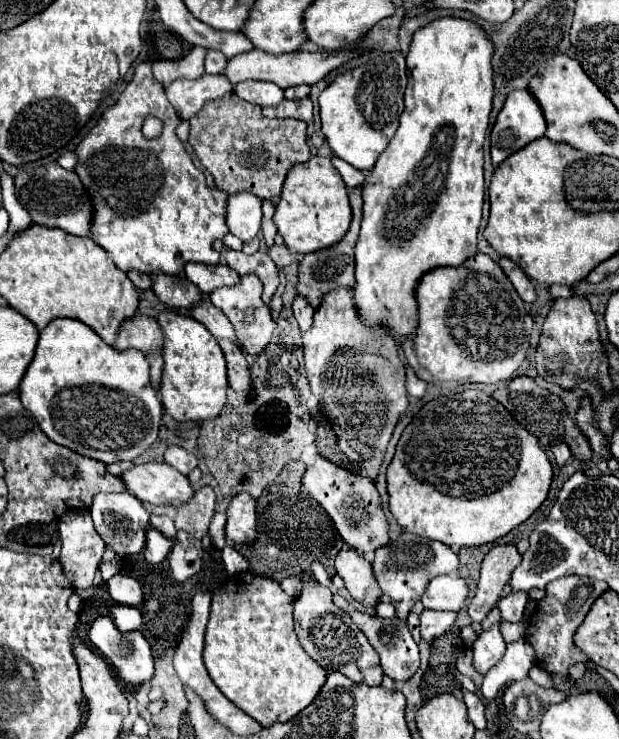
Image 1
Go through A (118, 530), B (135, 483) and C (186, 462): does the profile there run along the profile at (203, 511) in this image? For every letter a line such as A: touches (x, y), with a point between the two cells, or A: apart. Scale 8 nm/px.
A: touches (145, 509)
B: touches (171, 505)
C: apart

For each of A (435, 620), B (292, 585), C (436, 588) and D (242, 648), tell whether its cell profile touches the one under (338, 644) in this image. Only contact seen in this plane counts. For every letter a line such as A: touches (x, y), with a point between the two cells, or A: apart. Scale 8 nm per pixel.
A: apart
B: touches (302, 586)
C: apart
D: touches (299, 641)

